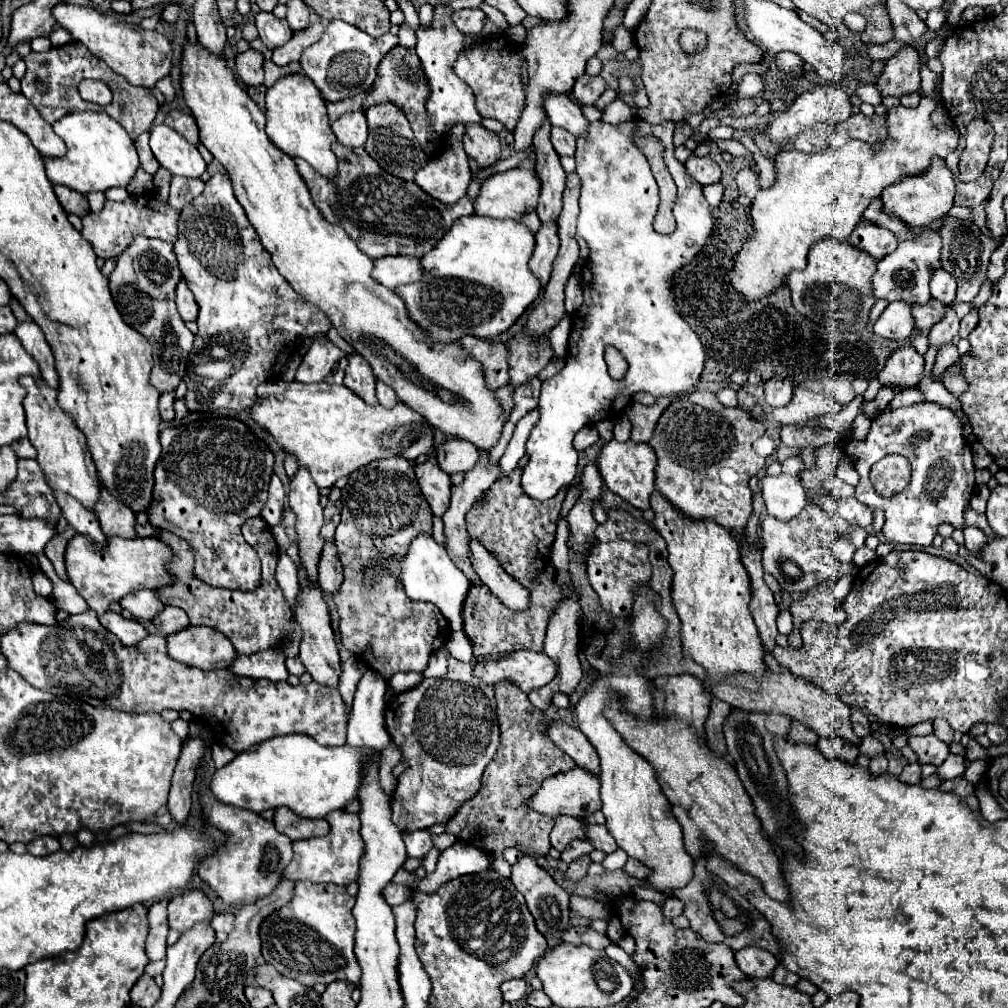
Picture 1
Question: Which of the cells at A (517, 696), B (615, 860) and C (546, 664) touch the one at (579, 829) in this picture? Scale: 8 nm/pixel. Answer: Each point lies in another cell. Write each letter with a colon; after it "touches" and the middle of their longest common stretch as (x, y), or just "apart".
A: touches (549, 833)
B: apart
C: apart

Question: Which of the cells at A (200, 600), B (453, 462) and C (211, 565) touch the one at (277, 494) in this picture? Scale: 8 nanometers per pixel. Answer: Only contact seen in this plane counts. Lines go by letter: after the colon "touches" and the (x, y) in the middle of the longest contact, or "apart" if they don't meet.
A: touches (266, 520)
B: apart
C: touches (268, 495)

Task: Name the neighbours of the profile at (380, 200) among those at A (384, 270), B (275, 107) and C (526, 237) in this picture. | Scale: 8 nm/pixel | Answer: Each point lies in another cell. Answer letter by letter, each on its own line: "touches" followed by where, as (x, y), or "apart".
A: touches (398, 255)
B: touches (317, 171)
C: touches (445, 233)

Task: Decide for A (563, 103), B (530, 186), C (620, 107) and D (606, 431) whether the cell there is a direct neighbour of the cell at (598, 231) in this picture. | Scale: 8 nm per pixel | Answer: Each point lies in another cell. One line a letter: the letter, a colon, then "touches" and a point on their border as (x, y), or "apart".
A: touches (584, 133)
B: apart
C: touches (619, 123)
D: touches (603, 419)

